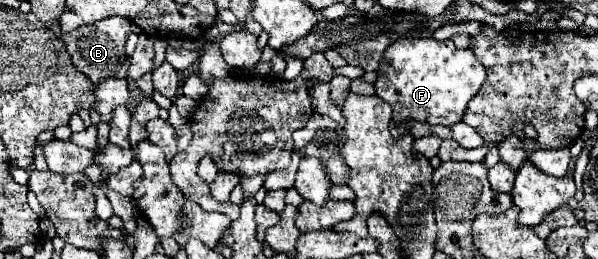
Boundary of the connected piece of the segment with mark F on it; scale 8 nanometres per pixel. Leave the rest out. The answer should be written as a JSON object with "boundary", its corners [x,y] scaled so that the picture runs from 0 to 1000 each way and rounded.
{"boundary":[[[666,147],[642,193],[629,286],[629,363],[656,409],[662,479],[686,456],[712,479],[756,486],[773,463],[783,394],[813,309],[813,270],[789,193],[766,193],[756,154],[732,162],[726,147]]]}

